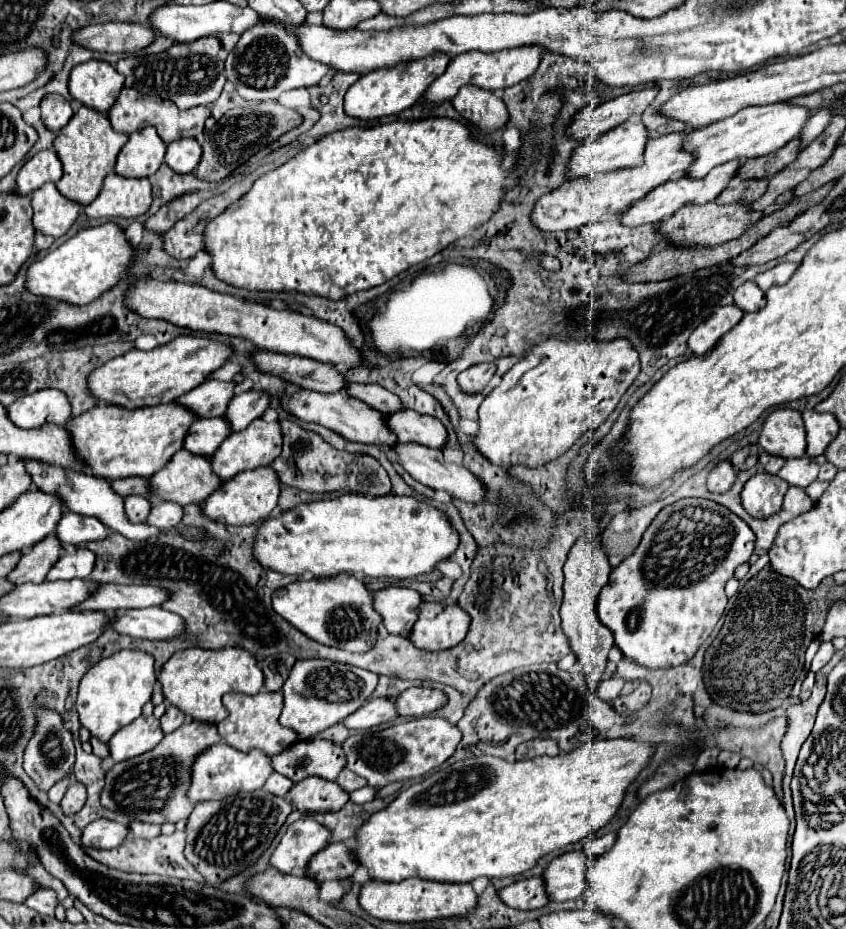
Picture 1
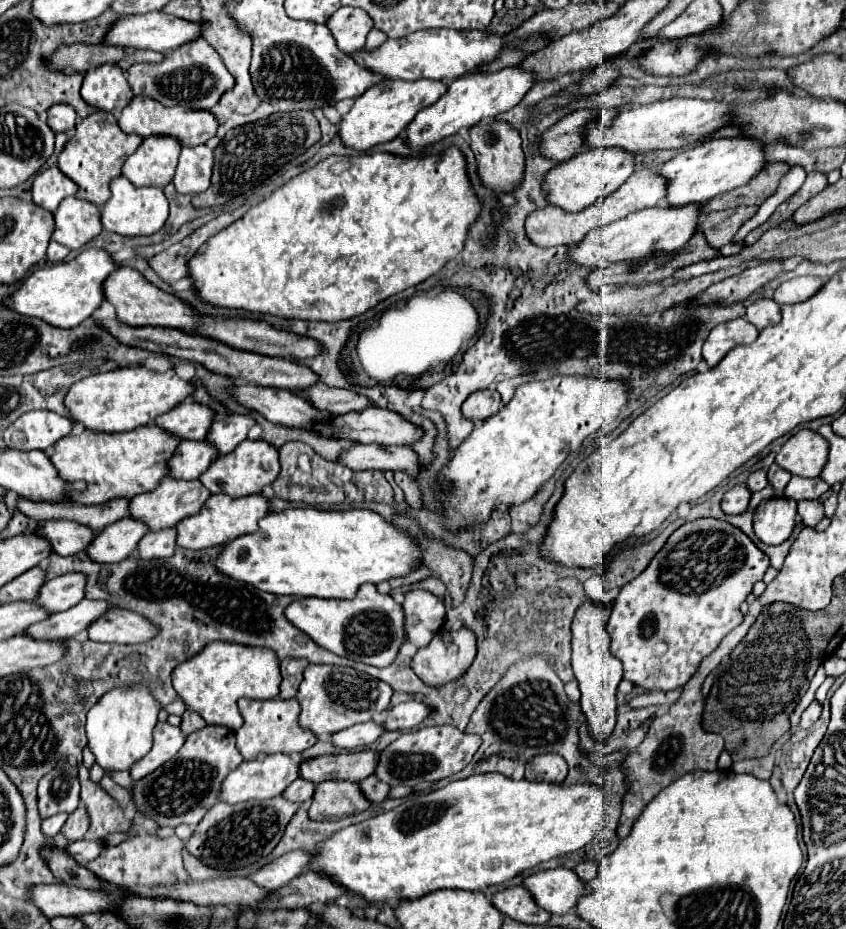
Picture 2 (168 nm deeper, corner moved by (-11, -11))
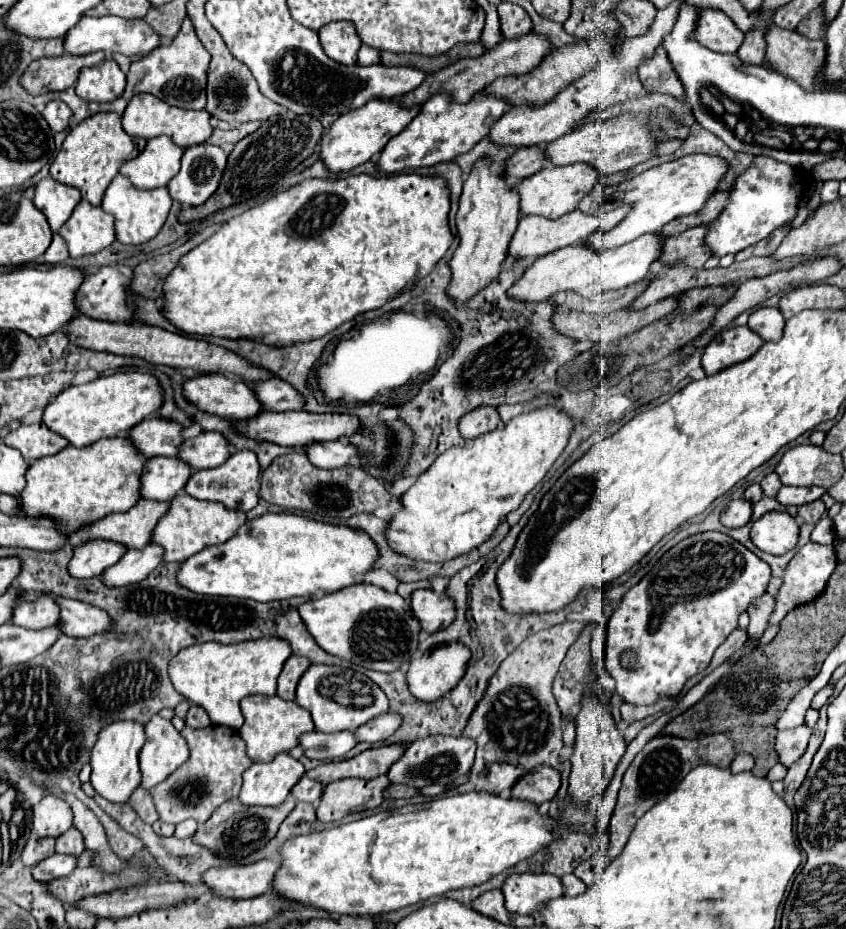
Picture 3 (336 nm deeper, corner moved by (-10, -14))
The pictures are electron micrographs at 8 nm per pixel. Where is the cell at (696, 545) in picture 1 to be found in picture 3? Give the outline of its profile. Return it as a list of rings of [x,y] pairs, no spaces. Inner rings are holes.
[[[723,532],[691,534],[667,550],[659,562],[641,578],[641,582],[625,592],[621,604],[617,610],[613,610],[607,622],[605,668],[615,680],[617,694],[631,704],[653,704],[659,698],[679,696],[687,680],[709,666],[713,652],[737,628],[737,618],[747,610],[751,600],[765,592],[769,578],[769,564]],[[625,652],[635,656],[635,664],[631,668],[621,666],[621,656]]]

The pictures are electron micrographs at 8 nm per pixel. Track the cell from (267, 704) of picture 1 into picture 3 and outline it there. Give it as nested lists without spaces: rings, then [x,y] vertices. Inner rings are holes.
[[[247,696],[241,700],[241,712],[245,716],[245,724],[241,726],[239,734],[247,744],[247,756],[253,762],[267,762],[271,756],[281,752],[289,752],[299,744],[299,738],[307,732],[313,732],[311,714],[297,706],[295,702],[285,702],[279,696]]]

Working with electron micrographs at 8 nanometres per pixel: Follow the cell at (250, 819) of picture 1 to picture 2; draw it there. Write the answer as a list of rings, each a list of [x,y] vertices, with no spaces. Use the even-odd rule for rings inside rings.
[[[284,797],[236,805],[218,801],[196,825],[192,837],[186,841],[186,849],[204,861],[204,865],[212,865],[214,869],[238,869],[252,865],[278,845],[288,821],[298,811],[298,807],[298,803],[290,803]]]

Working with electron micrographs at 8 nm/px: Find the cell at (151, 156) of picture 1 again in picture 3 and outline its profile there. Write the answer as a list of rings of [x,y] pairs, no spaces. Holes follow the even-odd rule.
[[[157,136],[147,140],[145,150],[137,156],[127,160],[119,172],[127,176],[137,188],[161,188],[167,186],[169,180],[181,168],[183,148],[179,148],[171,138]]]

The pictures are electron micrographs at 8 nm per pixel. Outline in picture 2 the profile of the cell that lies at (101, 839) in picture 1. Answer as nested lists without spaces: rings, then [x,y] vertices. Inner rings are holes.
[[[74,841],[66,847],[66,853],[76,861],[76,863],[88,863],[92,859],[96,859],[96,855],[100,855],[100,851],[104,849],[102,841]]]

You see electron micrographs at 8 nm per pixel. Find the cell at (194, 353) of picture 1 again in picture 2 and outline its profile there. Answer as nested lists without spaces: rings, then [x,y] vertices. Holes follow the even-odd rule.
[[[136,365],[80,379],[68,389],[64,405],[70,411],[70,419],[74,423],[82,423],[88,431],[122,433],[152,423],[160,413],[166,413],[168,409],[190,397],[192,391],[194,387],[188,381],[180,379],[174,369],[158,373],[146,369],[144,365]]]

